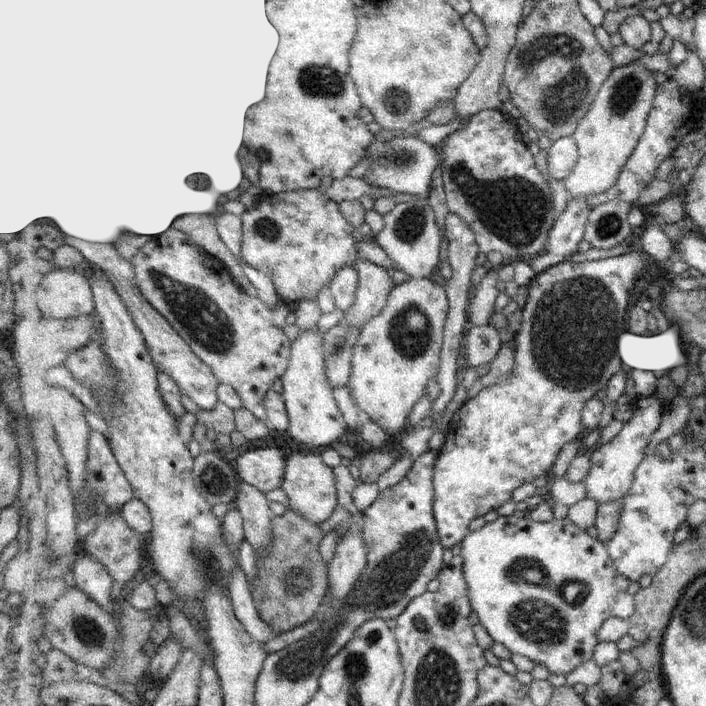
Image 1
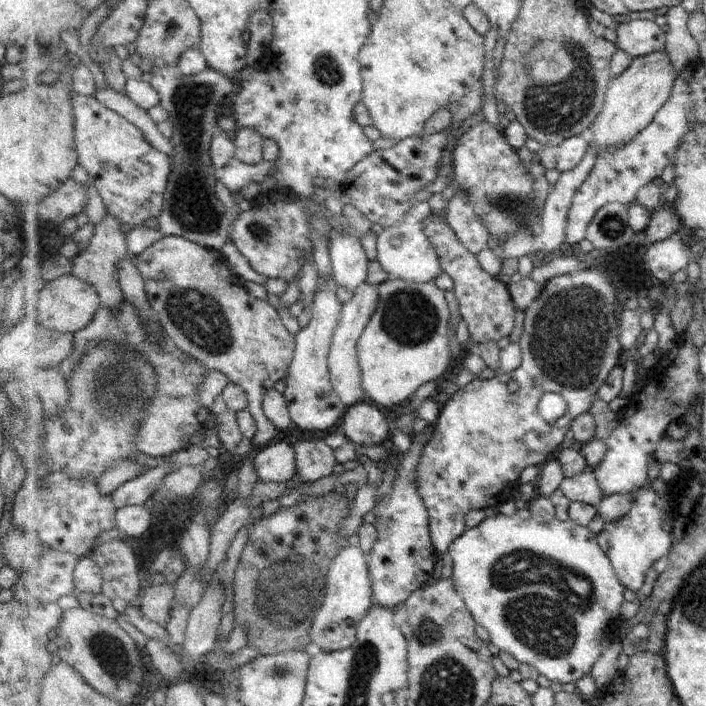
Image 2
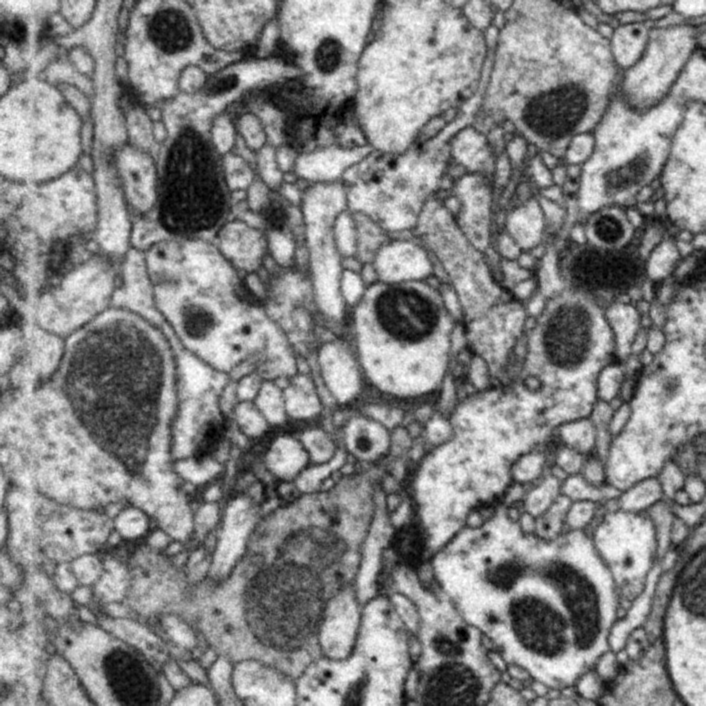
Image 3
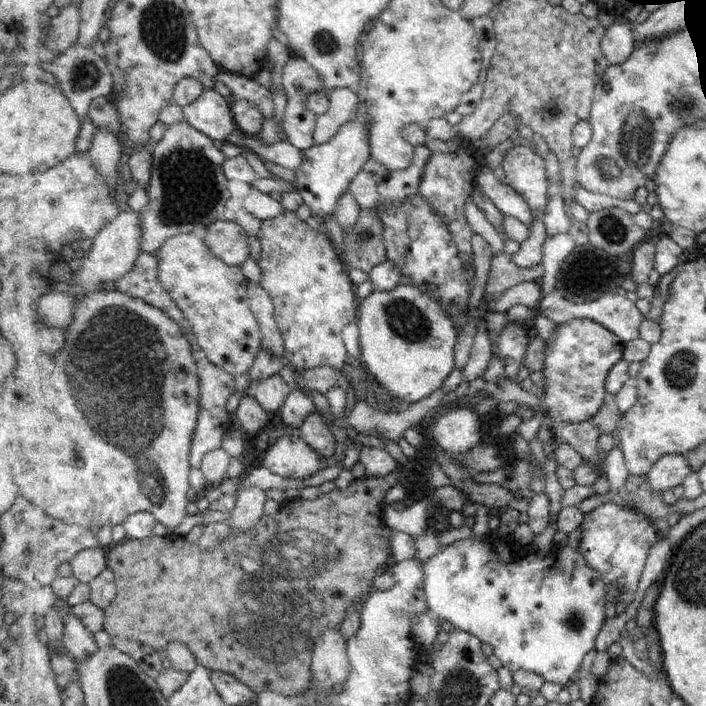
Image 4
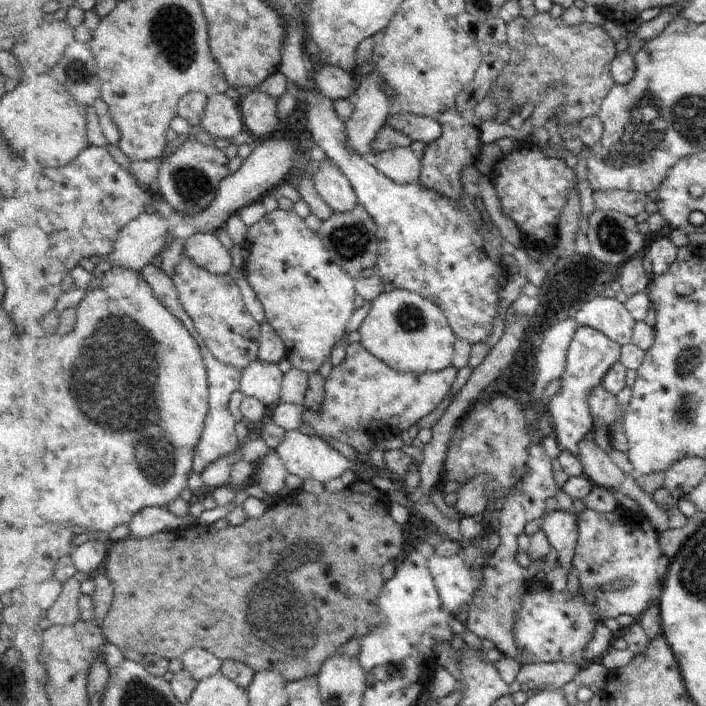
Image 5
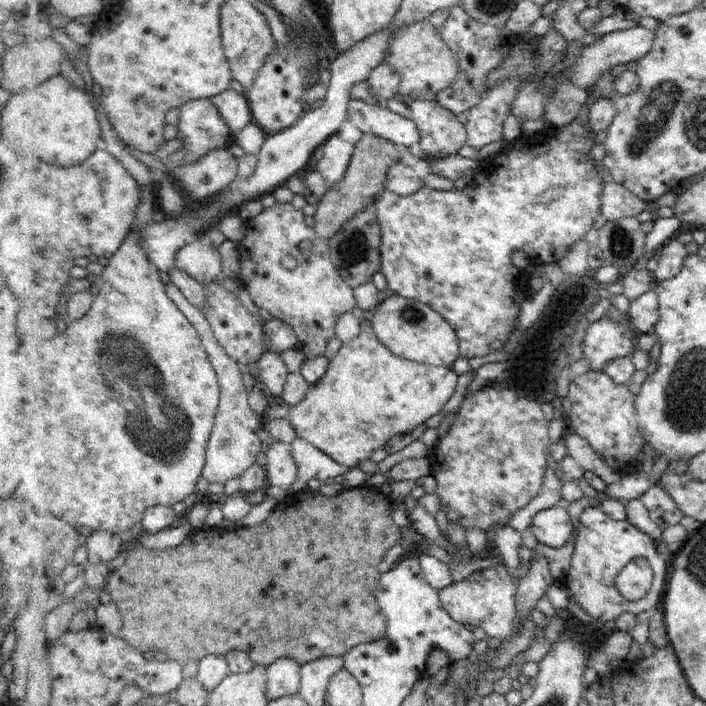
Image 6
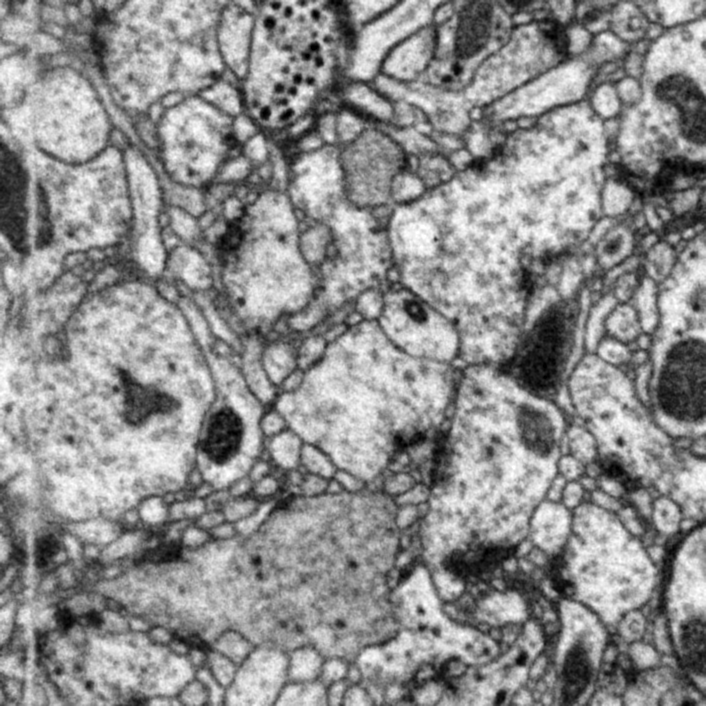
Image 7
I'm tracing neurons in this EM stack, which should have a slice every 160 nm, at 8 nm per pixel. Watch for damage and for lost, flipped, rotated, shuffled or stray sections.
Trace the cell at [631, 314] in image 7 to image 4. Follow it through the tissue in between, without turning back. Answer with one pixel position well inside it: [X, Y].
[579, 360]

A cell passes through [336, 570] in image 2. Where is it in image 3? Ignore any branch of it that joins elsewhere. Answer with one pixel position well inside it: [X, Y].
[342, 623]

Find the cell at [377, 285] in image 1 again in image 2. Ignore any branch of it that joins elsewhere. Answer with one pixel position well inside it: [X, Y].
[344, 356]

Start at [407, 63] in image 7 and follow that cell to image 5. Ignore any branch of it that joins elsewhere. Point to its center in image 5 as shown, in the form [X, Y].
[372, 110]

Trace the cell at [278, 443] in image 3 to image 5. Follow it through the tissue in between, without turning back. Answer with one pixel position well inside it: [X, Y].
[310, 458]

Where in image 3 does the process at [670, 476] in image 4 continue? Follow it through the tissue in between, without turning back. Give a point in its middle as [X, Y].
[648, 494]

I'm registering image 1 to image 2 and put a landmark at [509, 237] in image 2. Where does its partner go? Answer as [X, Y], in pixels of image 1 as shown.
[507, 235]

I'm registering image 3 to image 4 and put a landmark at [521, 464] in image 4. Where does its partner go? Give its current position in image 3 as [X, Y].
[521, 465]

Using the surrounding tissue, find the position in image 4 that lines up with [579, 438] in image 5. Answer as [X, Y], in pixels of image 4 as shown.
[582, 431]

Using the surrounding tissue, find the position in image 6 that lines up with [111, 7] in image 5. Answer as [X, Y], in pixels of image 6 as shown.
[112, 10]

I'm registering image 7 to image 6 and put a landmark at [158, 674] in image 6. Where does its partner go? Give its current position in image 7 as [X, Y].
[154, 667]

